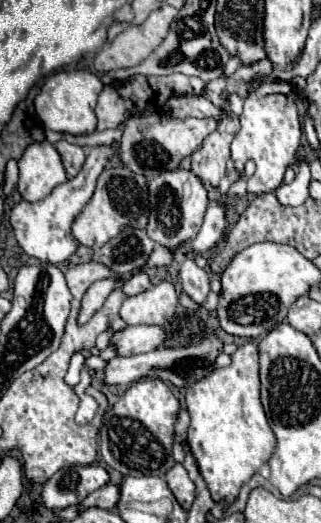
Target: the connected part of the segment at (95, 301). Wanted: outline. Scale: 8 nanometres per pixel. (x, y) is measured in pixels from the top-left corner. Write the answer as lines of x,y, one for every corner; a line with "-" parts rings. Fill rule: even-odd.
144,267
134,269
134,271
126,273
126,275
118,275
118,273
114,273
114,275
110,275
108,279
100,279
100,281
92,283
92,285
88,287
88,291
84,293
84,297
82,297
82,305
80,305
80,313
78,313
78,325
88,323
88,319
90,319
90,317
92,317
92,315
104,305
106,297
108,297
114,289
120,289
120,287
124,285
126,279
130,279
132,275
140,273
142,269
144,269

